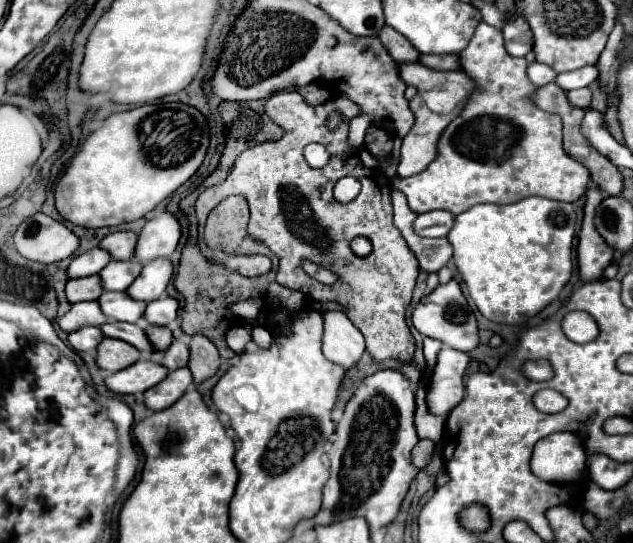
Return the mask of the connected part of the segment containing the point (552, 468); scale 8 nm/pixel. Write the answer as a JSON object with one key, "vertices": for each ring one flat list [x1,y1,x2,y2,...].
{"vertices":[[562,431,536,443,530,467,532,473,542,480,564,485,585,480,585,463,586,455,580,445,580,437]]}

